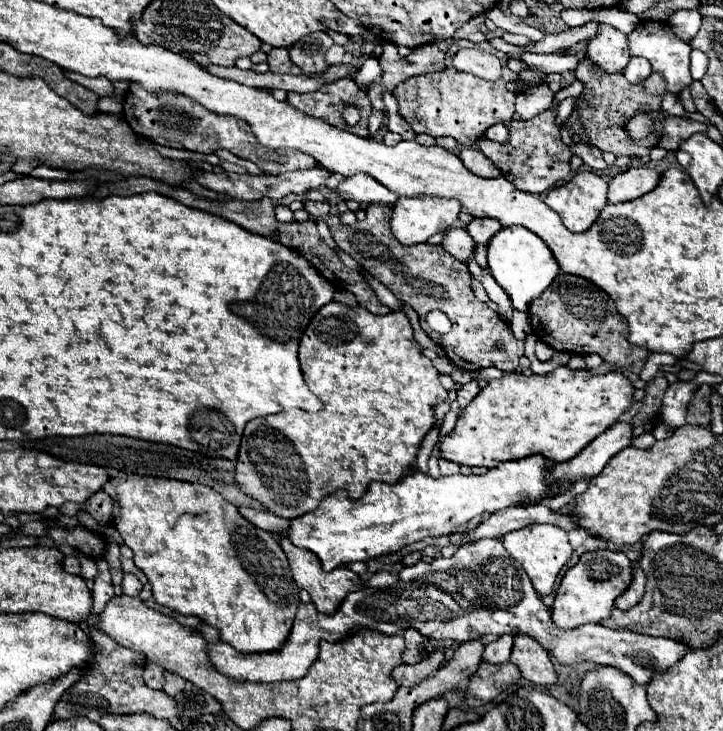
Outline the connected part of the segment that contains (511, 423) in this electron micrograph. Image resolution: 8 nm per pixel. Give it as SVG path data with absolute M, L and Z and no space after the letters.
M561 366L549 374L531 374L529 378L517 372L503 374L499 380L489 380L473 402L465 406L455 428L439 438L439 458L465 466L485 466L487 460L519 460L531 454L541 454L549 462L567 462L617 422L617 418L631 406L633 390L633 384L619 372L591 376L587 370Z

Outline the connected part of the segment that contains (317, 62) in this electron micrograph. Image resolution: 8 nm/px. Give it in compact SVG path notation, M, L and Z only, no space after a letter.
M313 32L311 36L305 36L295 44L291 52L293 64L297 64L305 76L325 74L329 70L329 62L325 60L325 52L333 46L333 40L325 32Z

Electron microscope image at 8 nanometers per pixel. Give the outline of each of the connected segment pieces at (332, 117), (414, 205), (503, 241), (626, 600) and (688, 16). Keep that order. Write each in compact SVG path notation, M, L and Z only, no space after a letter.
M341 78L337 82L331 84L323 84L319 90L315 92L307 92L307 94L299 94L299 92L289 92L287 94L287 102L305 112L307 116L315 116L321 118L341 130L347 130L347 124L343 124L343 108L345 108L345 100L353 100L357 102L359 110L361 110L361 120L359 124L355 124L355 134L357 136L367 136L367 116L371 114L371 104L365 92L359 90L359 86L351 80L351 78Z
M399 198L391 214L391 232L403 246L415 246L427 242L439 230L447 230L457 222L461 204L449 198Z
M509 226L501 228L487 246L487 260L489 260L489 272L495 278L495 282L513 298L515 310L527 310L529 302L543 294L545 288L551 286L551 282L561 274L561 268L549 250L549 246L531 230L523 226Z
M639 564L633 566L633 582L631 586L627 588L627 592L623 592L617 600L615 600L615 608L619 610L629 610L633 606L637 606L643 598L643 592L645 592L645 576L643 576L643 570L639 568Z
M699 6L693 10L679 10L675 12L667 22L671 30L682 40L691 40L693 34L697 34L701 27L702 17L699 14Z

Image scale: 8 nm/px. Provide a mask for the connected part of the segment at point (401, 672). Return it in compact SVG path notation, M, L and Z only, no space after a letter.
M435 650L431 656L427 656L425 660L417 662L417 664L401 664L393 670L393 678L399 686L411 686L417 684L421 680L425 680L431 672L435 672L445 660L445 652L443 650Z

